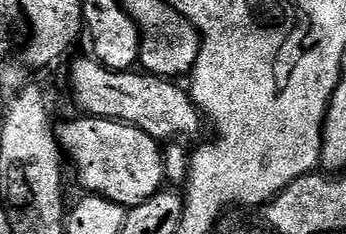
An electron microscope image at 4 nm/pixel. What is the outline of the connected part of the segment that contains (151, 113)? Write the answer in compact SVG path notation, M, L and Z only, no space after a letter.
M77 58L69 70L69 86L82 115L126 122L162 144L193 138L201 130L203 115L188 89L180 90L176 81L131 70L109 70L96 58Z

